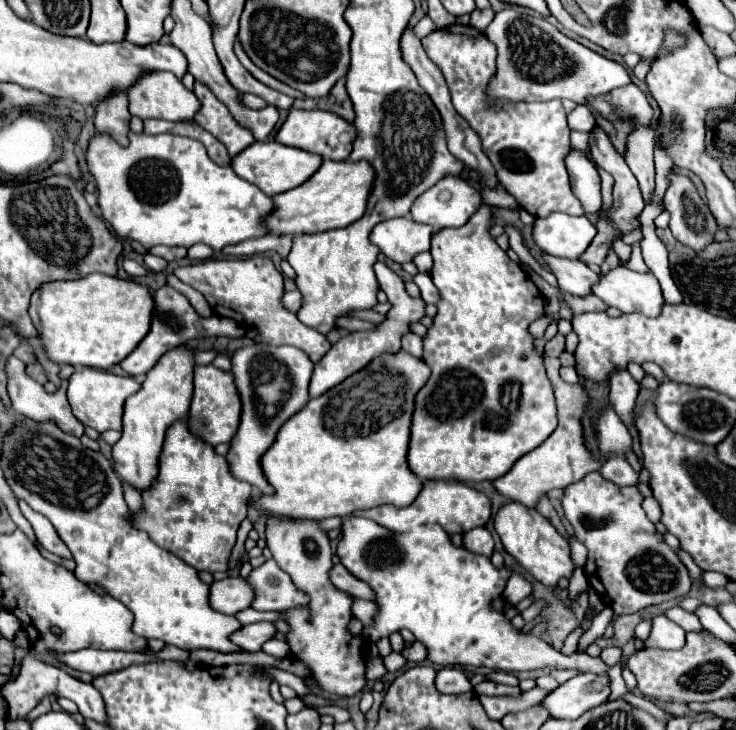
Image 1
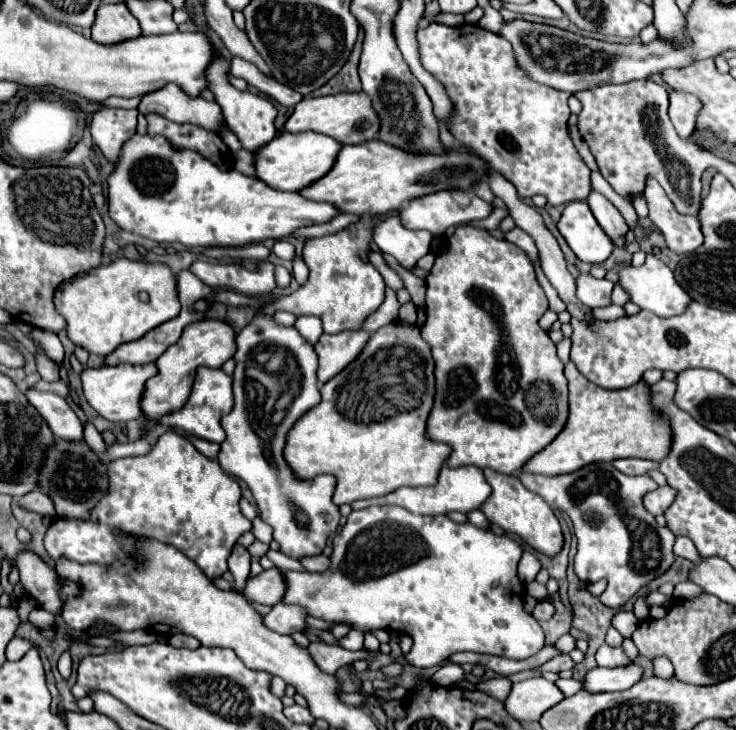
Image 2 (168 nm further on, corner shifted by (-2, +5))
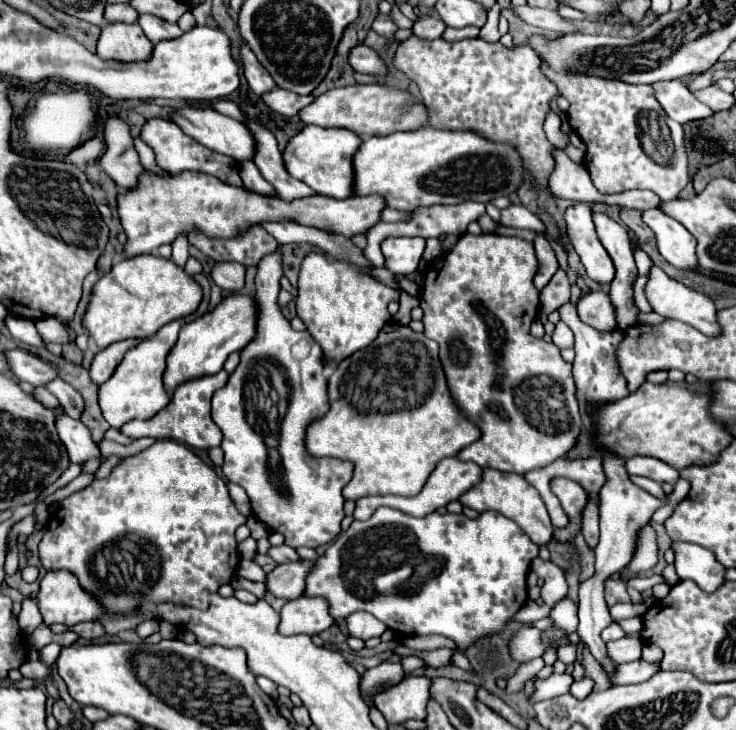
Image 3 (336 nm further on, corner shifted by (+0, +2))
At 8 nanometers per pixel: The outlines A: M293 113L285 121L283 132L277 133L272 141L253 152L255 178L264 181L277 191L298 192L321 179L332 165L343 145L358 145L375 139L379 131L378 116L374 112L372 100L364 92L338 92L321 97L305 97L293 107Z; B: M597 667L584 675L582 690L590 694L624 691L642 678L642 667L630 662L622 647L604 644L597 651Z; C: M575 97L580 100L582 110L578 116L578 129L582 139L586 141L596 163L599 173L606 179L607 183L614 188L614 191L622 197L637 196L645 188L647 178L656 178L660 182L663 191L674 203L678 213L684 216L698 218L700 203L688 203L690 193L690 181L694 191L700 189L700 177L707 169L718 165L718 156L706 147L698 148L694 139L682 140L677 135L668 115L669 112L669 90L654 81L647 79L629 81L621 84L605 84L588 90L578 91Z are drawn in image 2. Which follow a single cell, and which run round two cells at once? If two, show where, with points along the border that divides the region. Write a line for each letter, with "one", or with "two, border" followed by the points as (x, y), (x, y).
A: two, border (283, 132), (297, 133), (314, 130), (331, 136), (342, 145)
B: two, border (631, 662), (613, 667), (598, 666)
C: one

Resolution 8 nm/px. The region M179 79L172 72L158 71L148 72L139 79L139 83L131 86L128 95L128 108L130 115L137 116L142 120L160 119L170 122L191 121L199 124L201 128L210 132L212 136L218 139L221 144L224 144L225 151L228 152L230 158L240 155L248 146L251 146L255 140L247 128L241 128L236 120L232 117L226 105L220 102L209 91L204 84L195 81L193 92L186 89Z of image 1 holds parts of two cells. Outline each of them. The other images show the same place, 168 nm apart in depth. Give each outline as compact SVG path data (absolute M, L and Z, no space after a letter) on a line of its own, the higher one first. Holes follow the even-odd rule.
M148 72L139 79L139 83L131 86L128 95L128 108L130 115L142 120L160 119L170 122L193 121L195 114L201 110L201 101L190 90L186 89L172 72Z
M197 81L193 87L193 93L201 101L201 110L195 114L192 122L199 124L224 144L231 159L255 142L249 130L237 124L226 105L220 102L208 87Z

